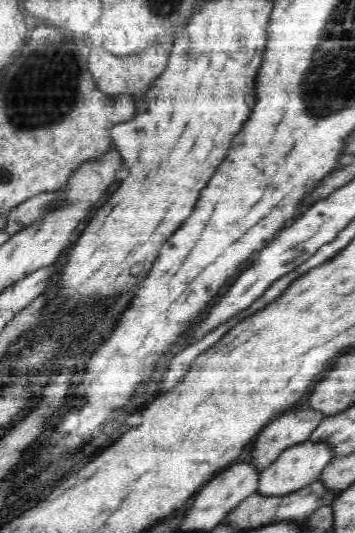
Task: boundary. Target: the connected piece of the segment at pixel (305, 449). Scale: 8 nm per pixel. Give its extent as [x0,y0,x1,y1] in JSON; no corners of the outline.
[257,442,335,497]

